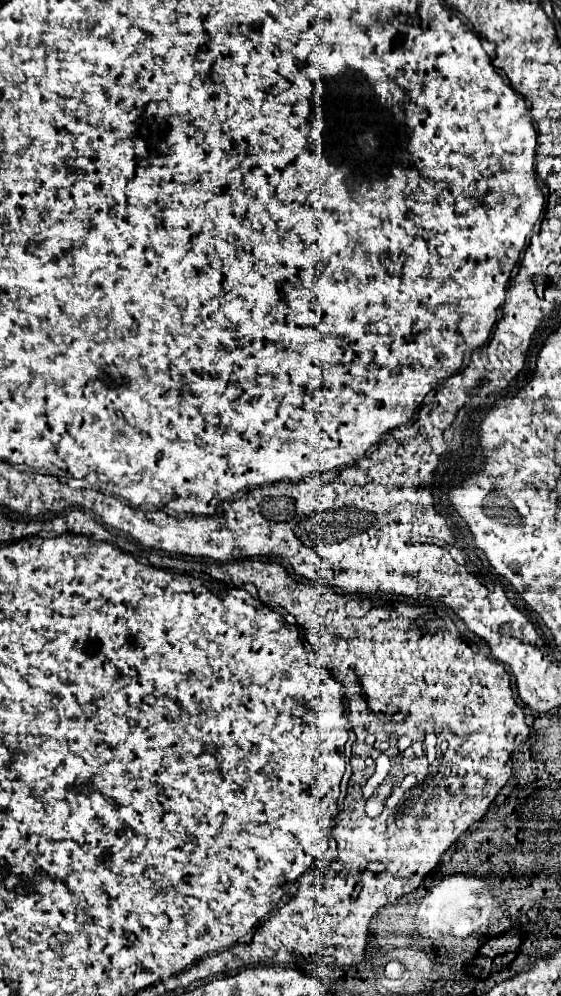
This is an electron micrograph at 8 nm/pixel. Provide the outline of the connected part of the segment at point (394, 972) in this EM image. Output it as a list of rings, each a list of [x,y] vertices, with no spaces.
[[[391,960],[386,964],[386,968],[384,968],[384,976],[388,978],[388,980],[400,980],[400,976],[404,974],[404,966],[402,966],[402,960]]]

